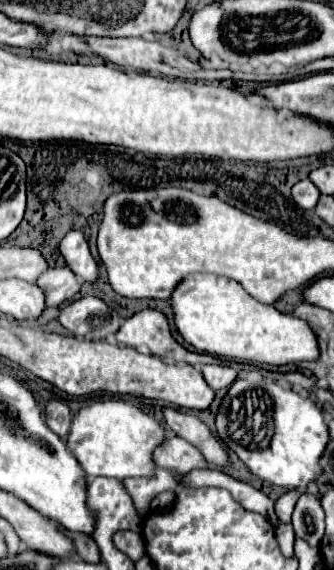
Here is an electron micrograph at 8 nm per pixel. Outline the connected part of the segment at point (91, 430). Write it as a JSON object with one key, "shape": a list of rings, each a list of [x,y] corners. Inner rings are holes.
{"shape":[[[99,400],[99,402],[93,402],[91,406],[81,408],[73,416],[71,432],[67,434],[67,448],[71,450],[73,456],[77,456],[83,472],[89,478],[109,476],[109,478],[125,480],[129,476],[151,476],[153,474],[155,464],[151,460],[151,452],[163,440],[163,434],[165,430],[159,426],[159,422],[153,416],[139,410],[135,404],[125,402],[125,400]]]}

